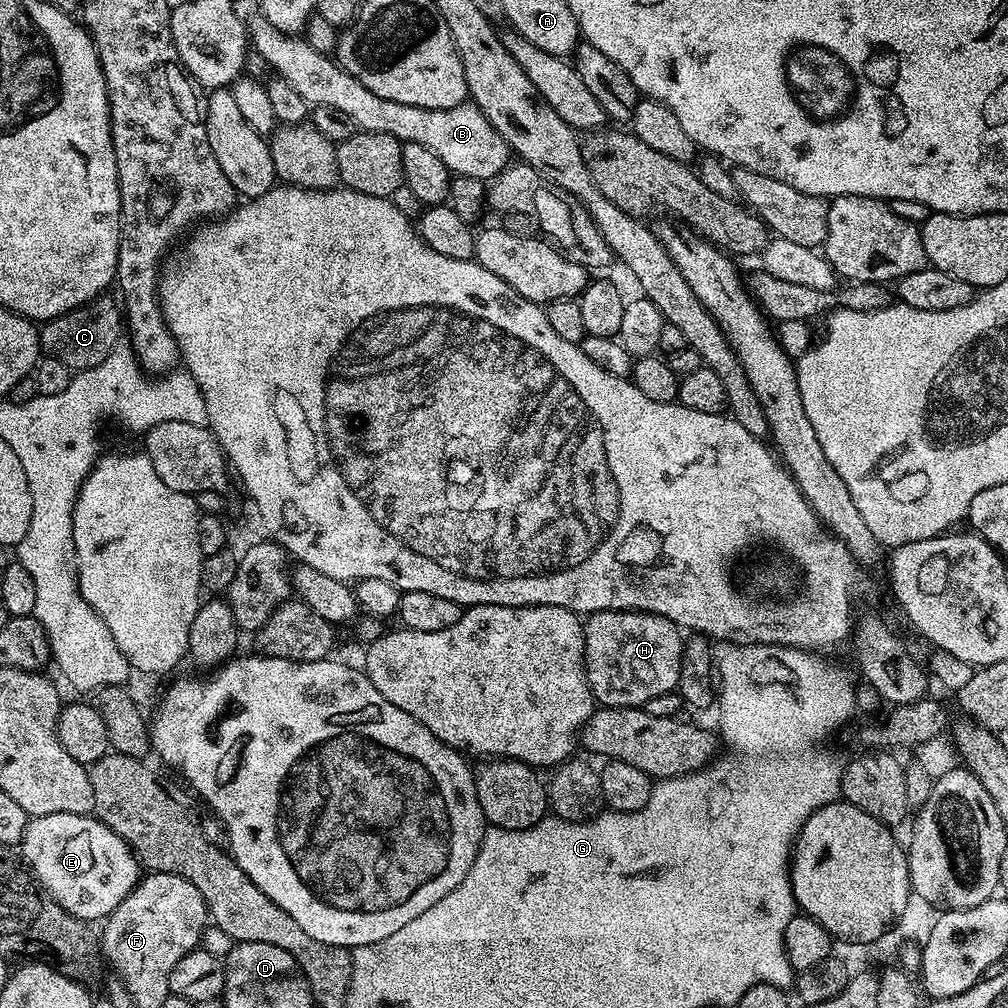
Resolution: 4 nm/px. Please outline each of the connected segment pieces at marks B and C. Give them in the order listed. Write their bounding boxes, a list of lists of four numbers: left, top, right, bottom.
[[246,14,508,182],[39,294,122,370]]

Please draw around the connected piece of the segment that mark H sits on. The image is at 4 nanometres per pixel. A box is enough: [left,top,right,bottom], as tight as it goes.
[583,612,686,708]

